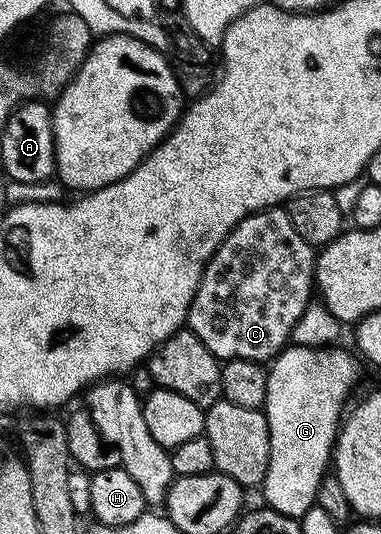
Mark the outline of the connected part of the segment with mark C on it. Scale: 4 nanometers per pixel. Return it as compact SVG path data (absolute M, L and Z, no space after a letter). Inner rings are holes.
M268 208L238 222L203 270L201 284L191 301L186 325L220 360L253 360L270 363L291 342L291 333L301 312L313 301L316 251L301 240L289 224L286 209Z

